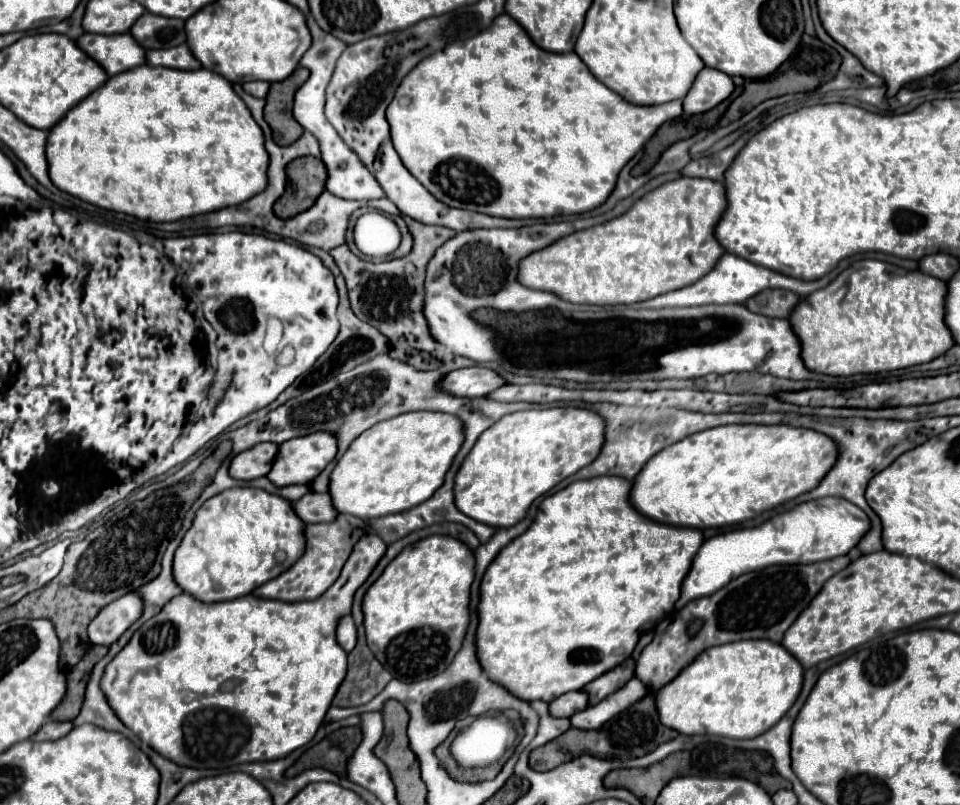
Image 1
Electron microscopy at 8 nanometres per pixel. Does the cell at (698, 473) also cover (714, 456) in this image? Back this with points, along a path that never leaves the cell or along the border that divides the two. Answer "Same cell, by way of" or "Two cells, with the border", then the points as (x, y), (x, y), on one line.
Same cell, by way of (707, 467)

